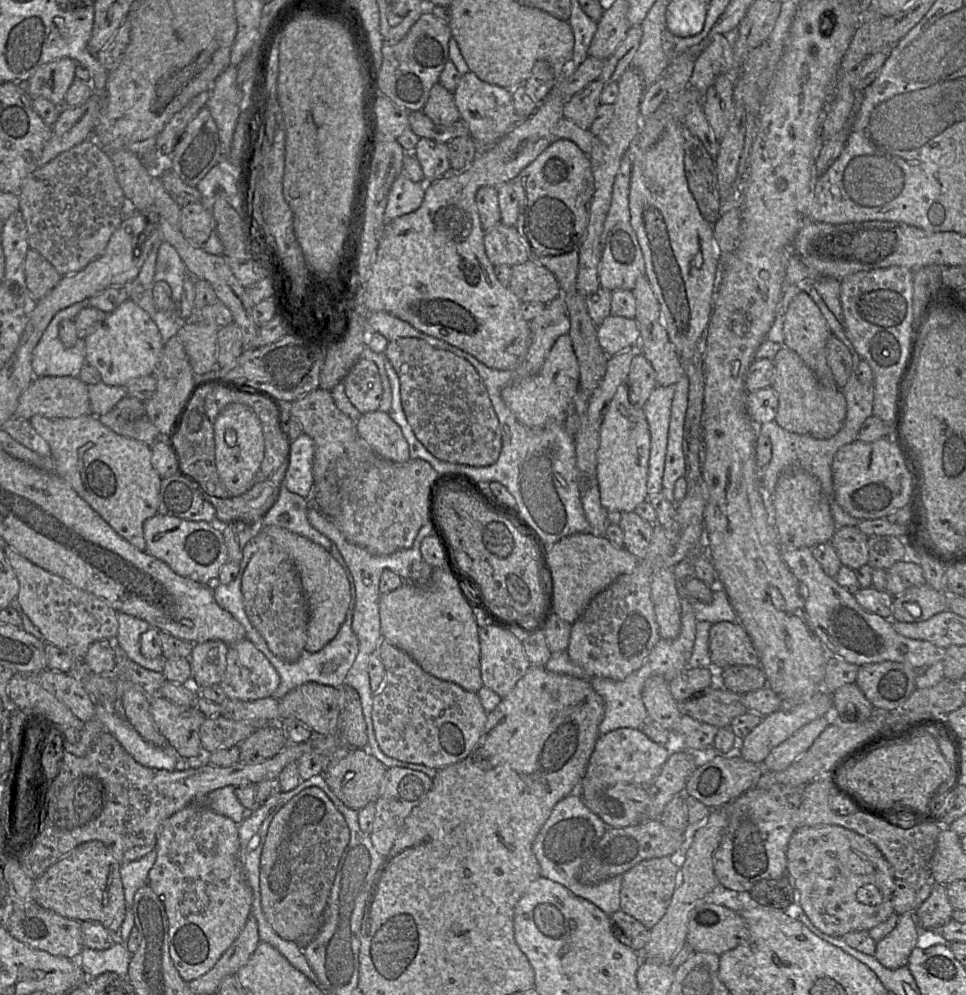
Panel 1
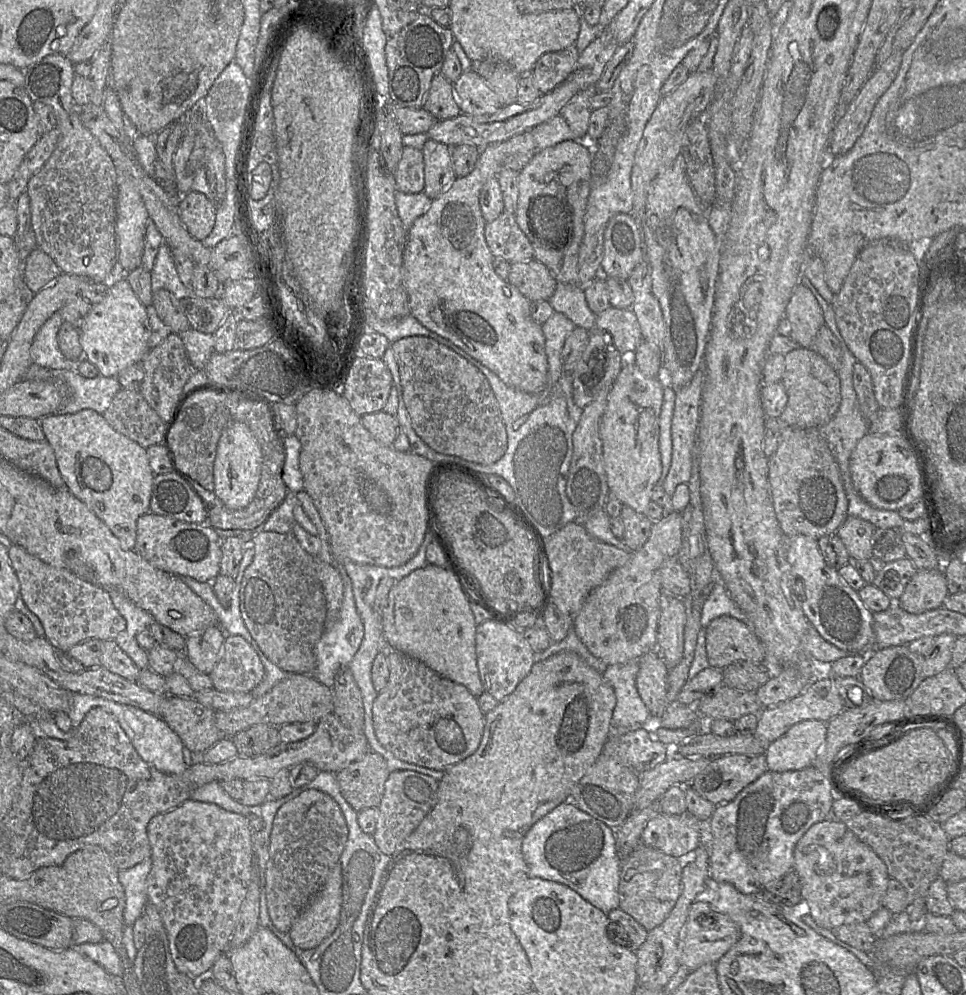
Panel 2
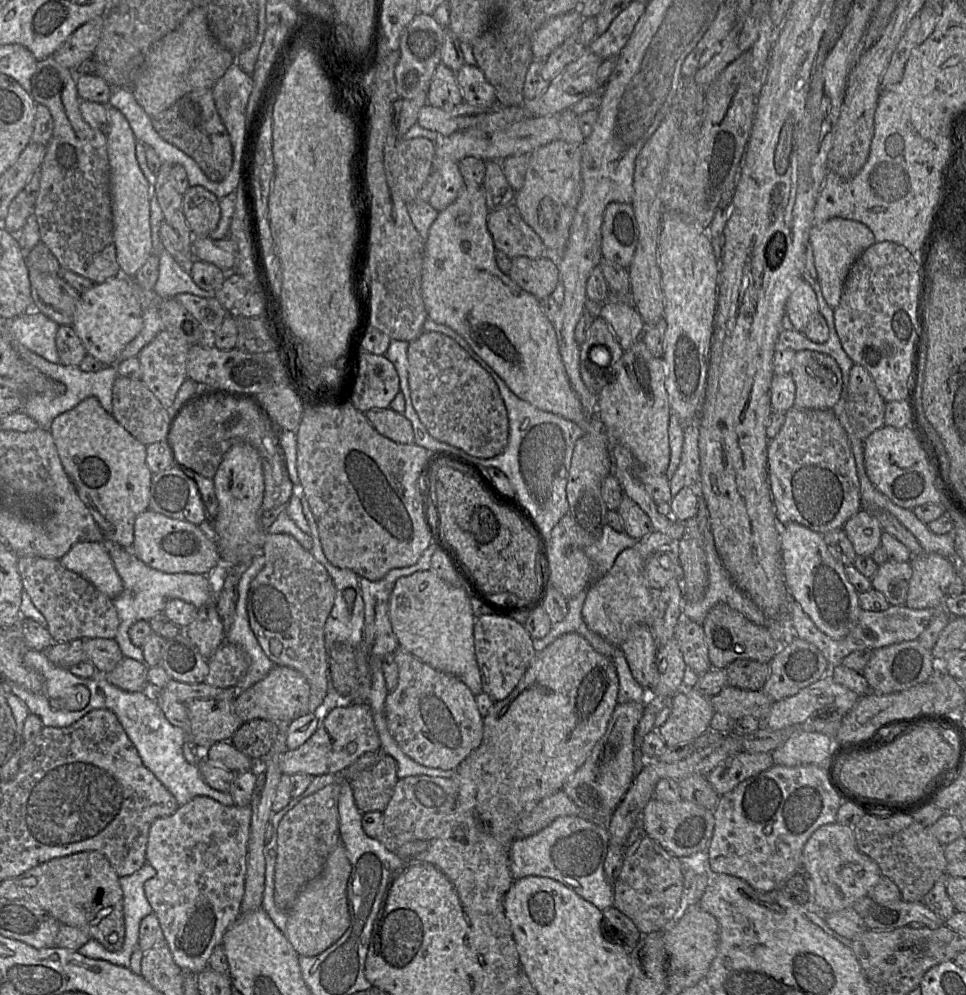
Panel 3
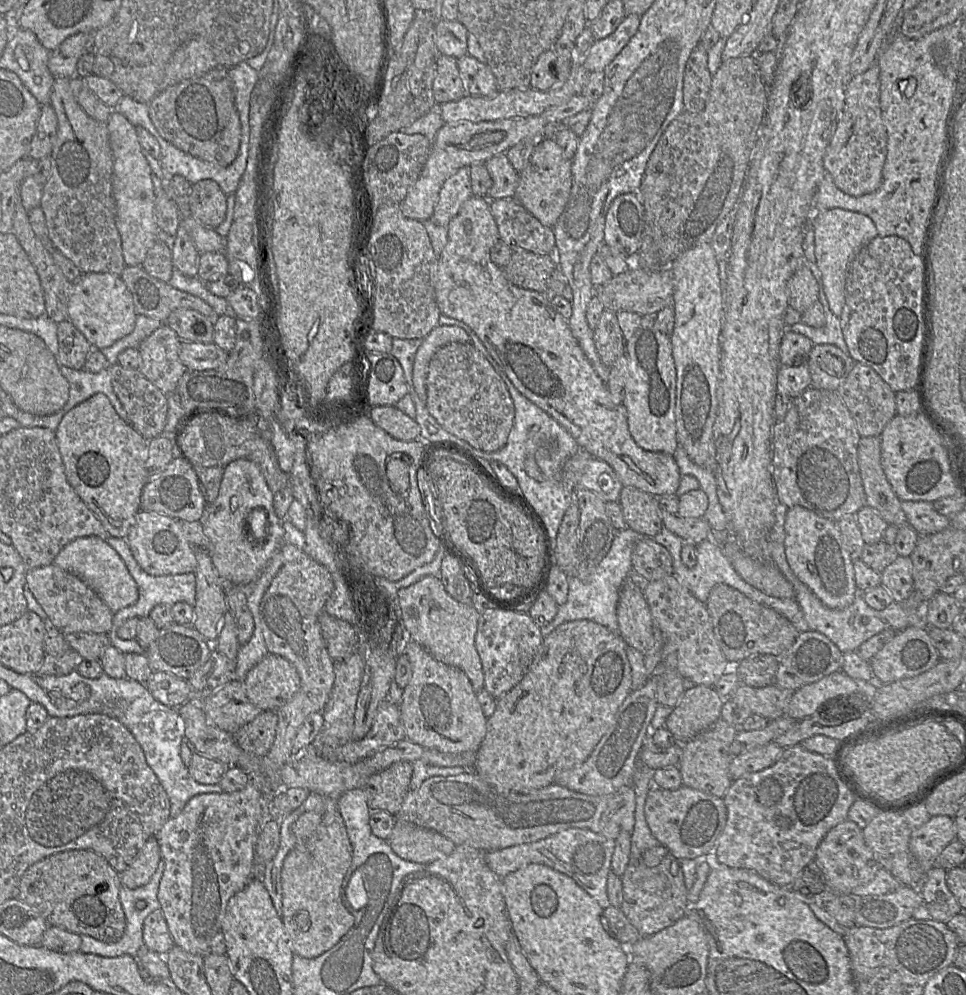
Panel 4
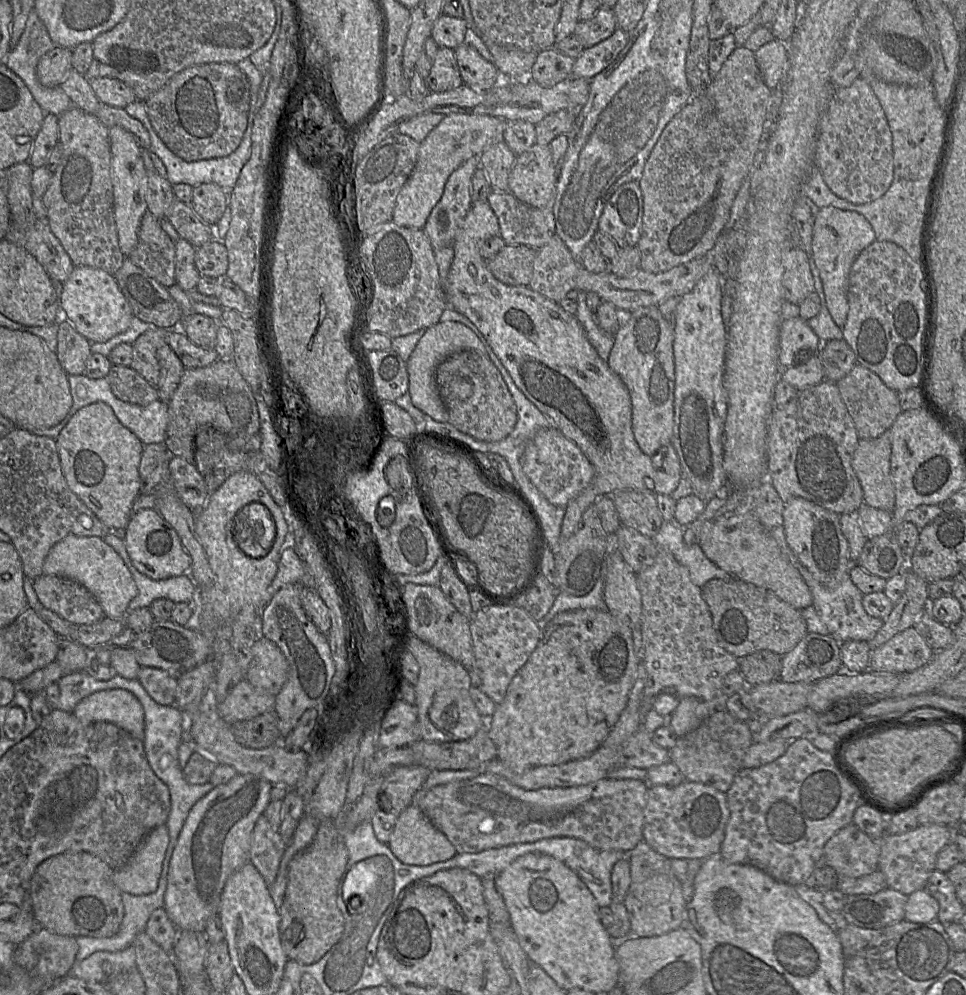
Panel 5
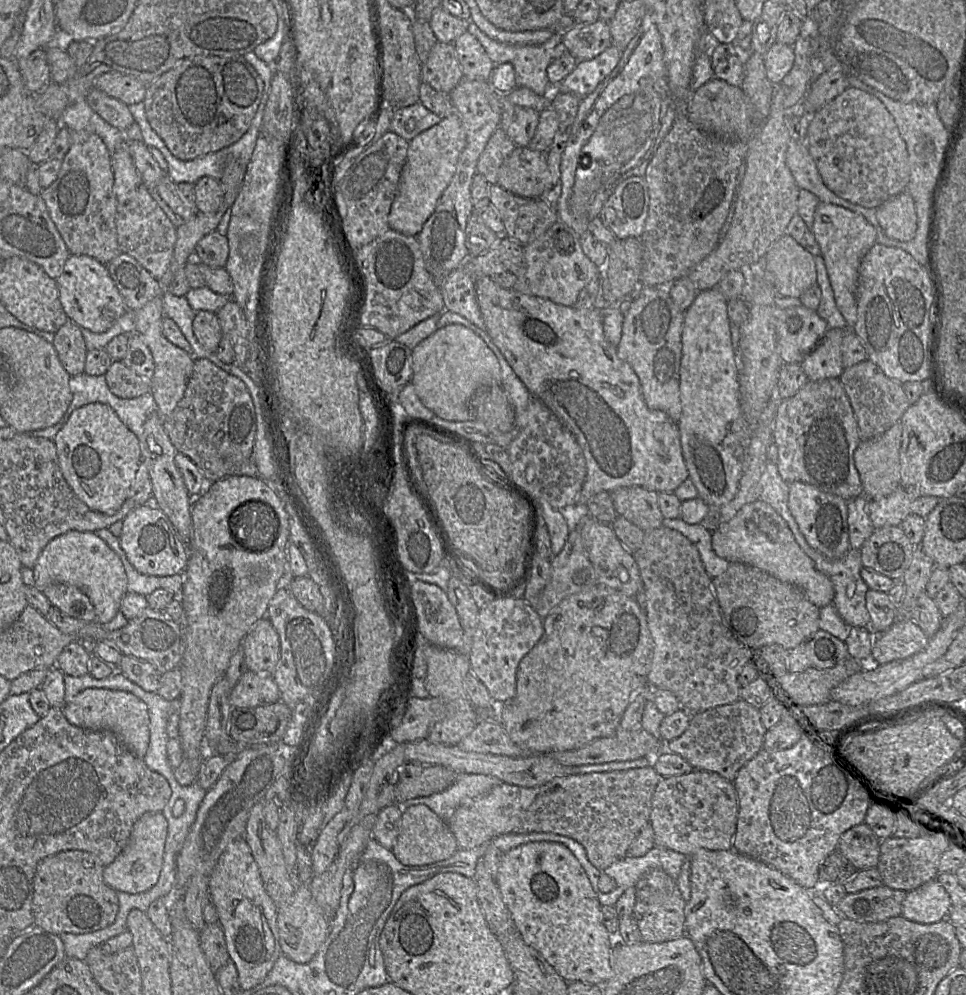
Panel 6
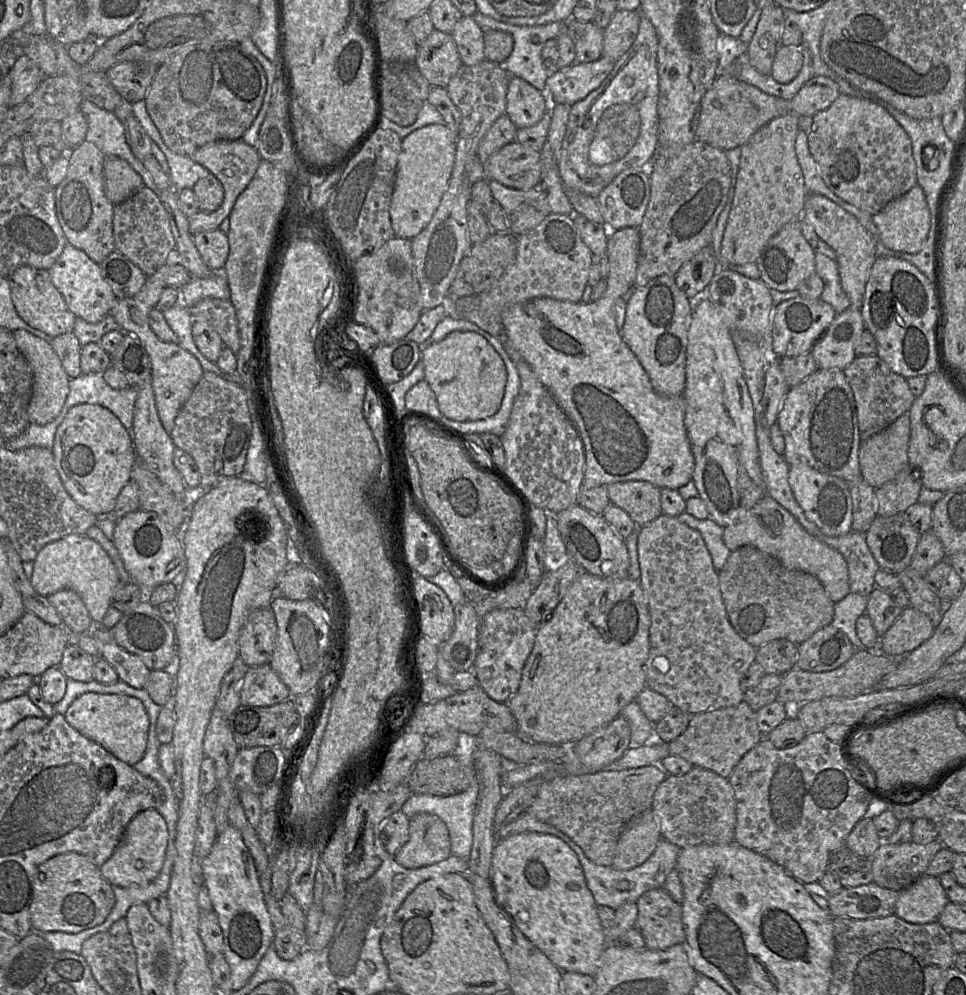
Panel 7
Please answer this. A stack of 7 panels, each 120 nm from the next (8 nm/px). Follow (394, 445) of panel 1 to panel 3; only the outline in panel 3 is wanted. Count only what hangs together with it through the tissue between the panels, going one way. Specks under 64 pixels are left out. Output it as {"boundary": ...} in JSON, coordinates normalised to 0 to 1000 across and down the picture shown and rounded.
{"boundary":[[[385,410],[377,415],[389,433],[409,445],[429,446],[425,424],[414,415],[402,410]]]}

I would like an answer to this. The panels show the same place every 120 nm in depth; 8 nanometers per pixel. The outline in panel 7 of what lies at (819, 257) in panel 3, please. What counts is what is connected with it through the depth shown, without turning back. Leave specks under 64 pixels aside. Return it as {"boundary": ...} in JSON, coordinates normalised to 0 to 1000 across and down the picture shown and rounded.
{"boundary":[[[846,194],[835,195],[828,219],[829,222],[840,226],[845,235],[864,252],[871,286],[880,302],[880,309],[890,311],[895,287],[907,261],[903,236],[884,216]]]}

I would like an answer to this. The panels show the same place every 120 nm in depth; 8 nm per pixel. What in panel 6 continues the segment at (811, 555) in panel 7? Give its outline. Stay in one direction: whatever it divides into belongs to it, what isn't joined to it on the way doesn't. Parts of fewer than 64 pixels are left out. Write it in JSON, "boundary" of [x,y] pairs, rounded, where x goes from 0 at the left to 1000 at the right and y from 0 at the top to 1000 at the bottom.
{"boundary":[[[787,502],[773,506],[753,525],[737,535],[737,551],[755,565],[768,565],[784,570],[810,585],[828,591],[834,601],[850,611],[862,604],[863,591],[859,582],[843,568],[823,544],[811,521]]]}

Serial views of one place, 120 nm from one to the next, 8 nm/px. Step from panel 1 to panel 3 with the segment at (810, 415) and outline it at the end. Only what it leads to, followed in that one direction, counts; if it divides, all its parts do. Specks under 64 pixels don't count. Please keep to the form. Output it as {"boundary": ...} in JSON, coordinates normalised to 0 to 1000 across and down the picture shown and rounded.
{"boundary":[[[836,351],[824,354],[817,376],[823,385],[822,409],[826,411],[861,411],[871,399],[871,371],[856,356]]]}

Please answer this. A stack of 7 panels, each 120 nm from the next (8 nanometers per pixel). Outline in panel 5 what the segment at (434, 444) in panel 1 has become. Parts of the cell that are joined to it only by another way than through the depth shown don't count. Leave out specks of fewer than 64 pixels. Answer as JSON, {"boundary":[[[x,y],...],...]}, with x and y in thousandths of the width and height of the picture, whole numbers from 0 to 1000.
{"boundary":[[[479,352],[465,357],[451,370],[450,382],[464,414],[464,425],[500,444],[524,440],[535,424],[535,411],[518,374],[504,356]]]}

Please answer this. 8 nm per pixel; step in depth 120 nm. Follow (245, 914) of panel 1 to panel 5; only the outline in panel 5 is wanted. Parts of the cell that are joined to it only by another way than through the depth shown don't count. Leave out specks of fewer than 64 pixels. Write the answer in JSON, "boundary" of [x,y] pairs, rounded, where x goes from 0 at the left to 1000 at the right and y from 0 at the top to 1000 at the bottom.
{"boundary":[[[245,778],[235,787],[222,790],[197,813],[178,855],[170,898],[170,914],[185,936],[212,937],[215,925],[226,920],[235,883],[259,866],[260,839],[267,822],[280,807],[282,788],[262,778]]]}

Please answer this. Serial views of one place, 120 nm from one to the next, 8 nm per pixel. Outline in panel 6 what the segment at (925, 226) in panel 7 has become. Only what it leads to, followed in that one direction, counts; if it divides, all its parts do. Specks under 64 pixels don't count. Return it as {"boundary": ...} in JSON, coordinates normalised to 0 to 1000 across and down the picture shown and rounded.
{"boundary":[[[934,192],[913,204],[907,209],[907,218],[920,239],[936,243],[947,238],[949,214],[940,193]]]}

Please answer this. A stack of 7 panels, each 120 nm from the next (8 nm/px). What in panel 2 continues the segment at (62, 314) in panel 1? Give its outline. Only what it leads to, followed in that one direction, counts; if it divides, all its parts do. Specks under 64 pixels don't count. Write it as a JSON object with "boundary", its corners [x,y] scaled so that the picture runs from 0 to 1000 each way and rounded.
{"boundary":[[[60,313],[42,328],[31,350],[33,365],[53,371],[79,371],[81,363],[69,361],[60,348],[59,336],[65,324]]]}

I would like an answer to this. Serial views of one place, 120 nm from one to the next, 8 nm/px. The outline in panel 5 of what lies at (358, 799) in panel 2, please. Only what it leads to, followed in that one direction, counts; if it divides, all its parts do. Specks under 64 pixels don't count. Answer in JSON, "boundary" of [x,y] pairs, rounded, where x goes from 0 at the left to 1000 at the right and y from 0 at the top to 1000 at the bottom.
{"boundary":[[[435,769],[411,772],[398,781],[392,796],[392,813],[413,819],[428,803],[445,778],[445,774]]]}

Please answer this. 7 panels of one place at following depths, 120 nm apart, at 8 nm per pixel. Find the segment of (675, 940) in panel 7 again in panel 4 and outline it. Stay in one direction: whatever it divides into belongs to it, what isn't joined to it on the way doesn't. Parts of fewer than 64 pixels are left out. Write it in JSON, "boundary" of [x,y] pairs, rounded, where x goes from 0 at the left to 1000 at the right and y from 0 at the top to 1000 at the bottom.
{"boundary":[[[659,764],[655,779],[655,792],[657,794],[657,828],[653,840],[653,853],[651,866],[643,881],[645,892],[645,906],[643,915],[660,935],[663,941],[676,940],[687,933],[698,929],[712,915],[714,908],[711,904],[711,893],[708,888],[707,876],[704,864],[687,851],[688,859],[683,867],[677,871],[671,871],[666,864],[666,857],[675,851],[683,849],[683,846],[675,839],[668,823],[668,806],[672,794],[676,790],[674,777],[670,771]]]}

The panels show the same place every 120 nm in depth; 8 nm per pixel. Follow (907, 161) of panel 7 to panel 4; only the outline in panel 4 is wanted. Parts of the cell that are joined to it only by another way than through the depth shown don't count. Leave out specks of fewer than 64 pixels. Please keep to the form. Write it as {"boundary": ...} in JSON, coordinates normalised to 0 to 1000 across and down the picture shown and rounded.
{"boundary":[[[906,62],[894,73],[881,77],[877,84],[873,114],[855,149],[853,169],[871,192],[891,197],[911,188],[917,157],[918,132],[911,106],[911,69]]]}

